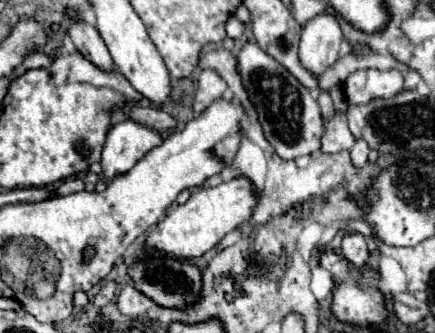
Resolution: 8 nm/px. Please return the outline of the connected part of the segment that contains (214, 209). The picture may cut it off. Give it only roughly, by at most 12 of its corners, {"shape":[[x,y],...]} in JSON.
{"shape":[[245,177],[201,189],[149,229],[145,249],[195,259],[251,217]]}

